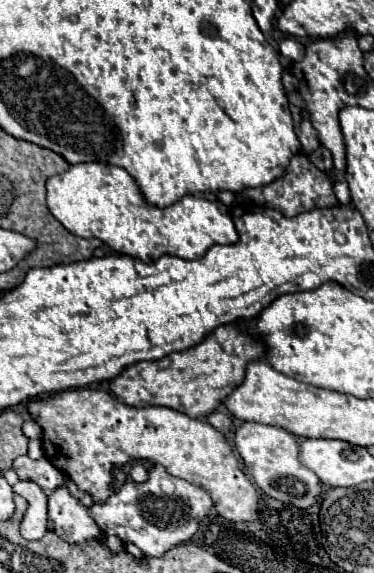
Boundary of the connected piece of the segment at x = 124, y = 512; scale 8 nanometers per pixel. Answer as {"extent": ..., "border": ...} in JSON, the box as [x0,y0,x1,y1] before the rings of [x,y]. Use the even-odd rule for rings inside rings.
{"extent":[89,465,213,557],"border":[[[153,465],[145,483],[127,481],[105,505],[93,505],[89,513],[105,537],[117,535],[123,543],[137,545],[147,557],[161,557],[171,547],[189,541],[211,507],[213,501],[205,489],[169,475],[161,465]],[[167,483],[169,489],[165,491]]]}

